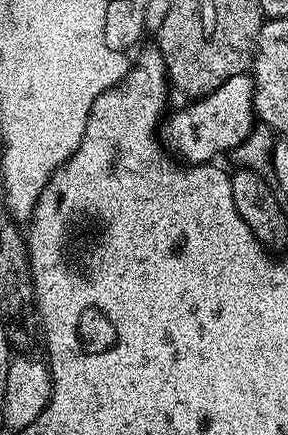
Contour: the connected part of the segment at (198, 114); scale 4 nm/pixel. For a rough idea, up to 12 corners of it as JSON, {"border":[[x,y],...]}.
{"border":[[232,75],[169,114],[169,148],[213,162],[256,126],[254,79]]}

